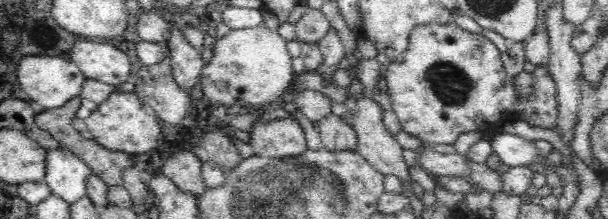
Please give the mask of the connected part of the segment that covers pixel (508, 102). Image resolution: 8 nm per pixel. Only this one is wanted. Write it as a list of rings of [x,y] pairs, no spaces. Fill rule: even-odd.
[[[452,21],[444,25],[418,25],[412,29],[406,51],[389,63],[385,72],[387,93],[392,111],[396,113],[401,128],[422,140],[431,148],[435,145],[453,145],[460,133],[466,131],[498,131],[504,123],[526,121],[532,126],[554,128],[558,119],[557,87],[546,65],[533,71],[534,95],[521,101],[515,92],[515,78],[504,72],[500,52],[494,43],[475,32],[468,32]]]

